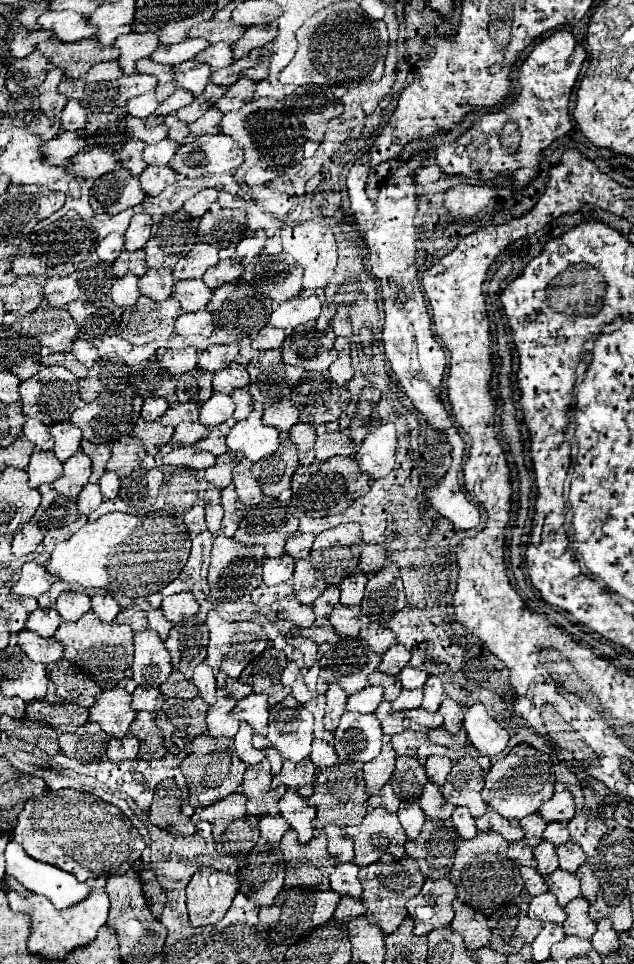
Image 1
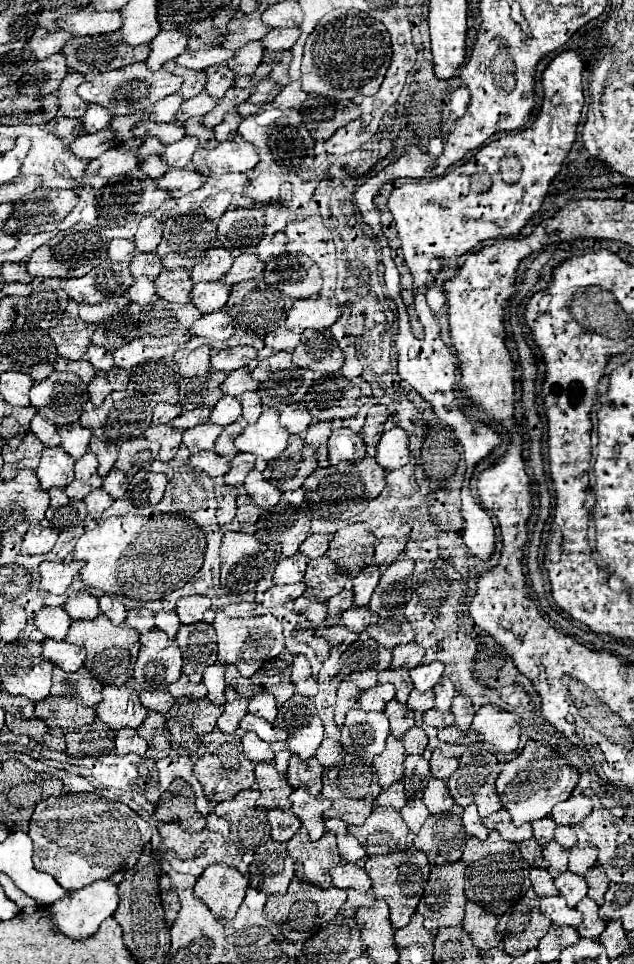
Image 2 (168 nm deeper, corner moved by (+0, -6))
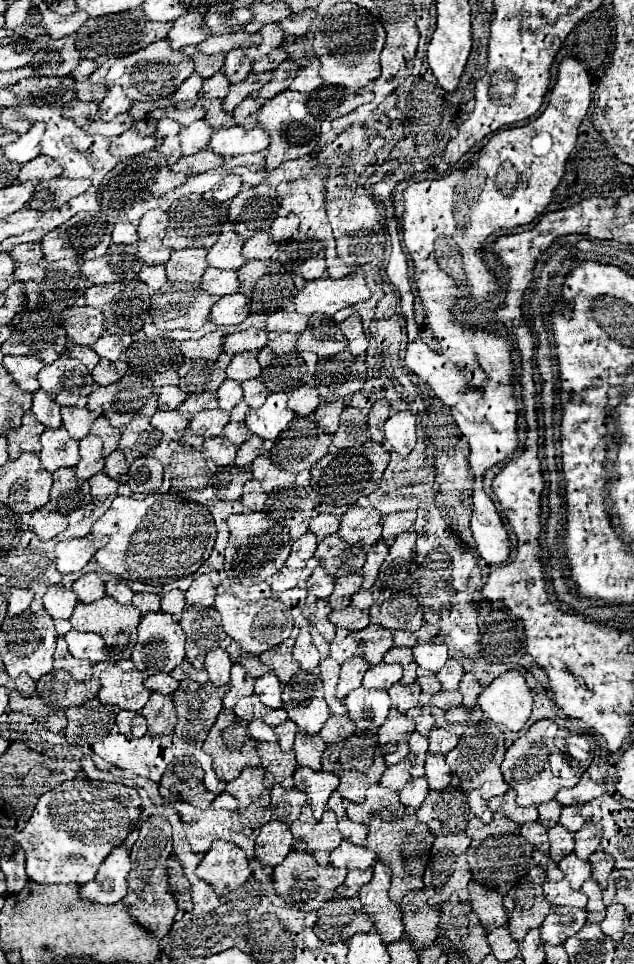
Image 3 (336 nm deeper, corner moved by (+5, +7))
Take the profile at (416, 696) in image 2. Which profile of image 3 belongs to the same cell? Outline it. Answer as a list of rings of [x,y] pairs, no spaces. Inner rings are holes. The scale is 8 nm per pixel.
[[[418,669],[418,685],[422,687],[422,693],[438,693],[442,689],[440,681],[436,679],[436,673],[428,673],[424,669]]]

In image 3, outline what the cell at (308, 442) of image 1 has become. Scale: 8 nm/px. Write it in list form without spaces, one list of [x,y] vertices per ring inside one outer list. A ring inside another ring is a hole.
[[[344,399],[334,402],[321,402],[313,413],[314,421],[325,433],[331,435],[335,433],[340,425],[340,414],[347,405]]]

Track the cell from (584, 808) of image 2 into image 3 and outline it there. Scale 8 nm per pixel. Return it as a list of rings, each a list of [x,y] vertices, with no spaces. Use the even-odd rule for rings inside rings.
[[[584,775],[576,787],[572,787],[572,789],[560,789],[556,799],[562,805],[584,805],[584,803],[588,803],[588,801],[592,801],[592,799],[604,795],[604,793],[606,791],[596,781],[592,781],[590,775]]]

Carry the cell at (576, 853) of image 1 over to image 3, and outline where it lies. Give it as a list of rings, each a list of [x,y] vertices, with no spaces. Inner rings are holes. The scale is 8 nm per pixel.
[[[586,823],[578,833],[576,833],[576,845],[574,845],[574,853],[580,859],[588,859],[596,847],[600,845],[602,839],[602,827],[594,825],[594,823]]]

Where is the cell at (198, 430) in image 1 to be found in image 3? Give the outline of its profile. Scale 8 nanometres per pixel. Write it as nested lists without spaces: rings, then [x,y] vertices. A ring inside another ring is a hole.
[[[212,409],[212,411],[200,411],[192,415],[190,421],[190,433],[202,435],[202,437],[218,437],[224,431],[224,425],[230,421],[230,413],[224,409]]]

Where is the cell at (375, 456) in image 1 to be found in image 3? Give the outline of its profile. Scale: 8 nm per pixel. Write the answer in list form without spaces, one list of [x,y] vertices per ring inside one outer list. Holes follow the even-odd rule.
[[[400,411],[392,415],[384,425],[388,445],[400,453],[408,455],[416,447],[416,419],[410,411]]]

